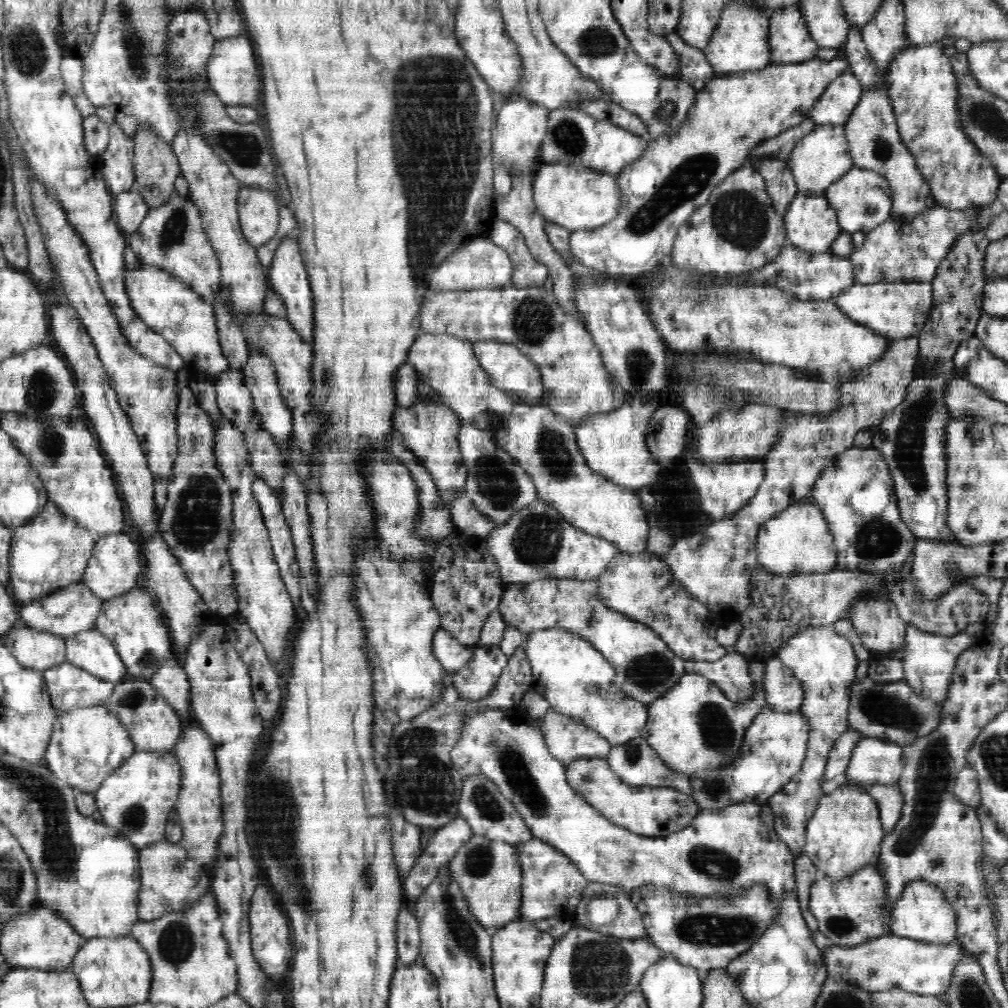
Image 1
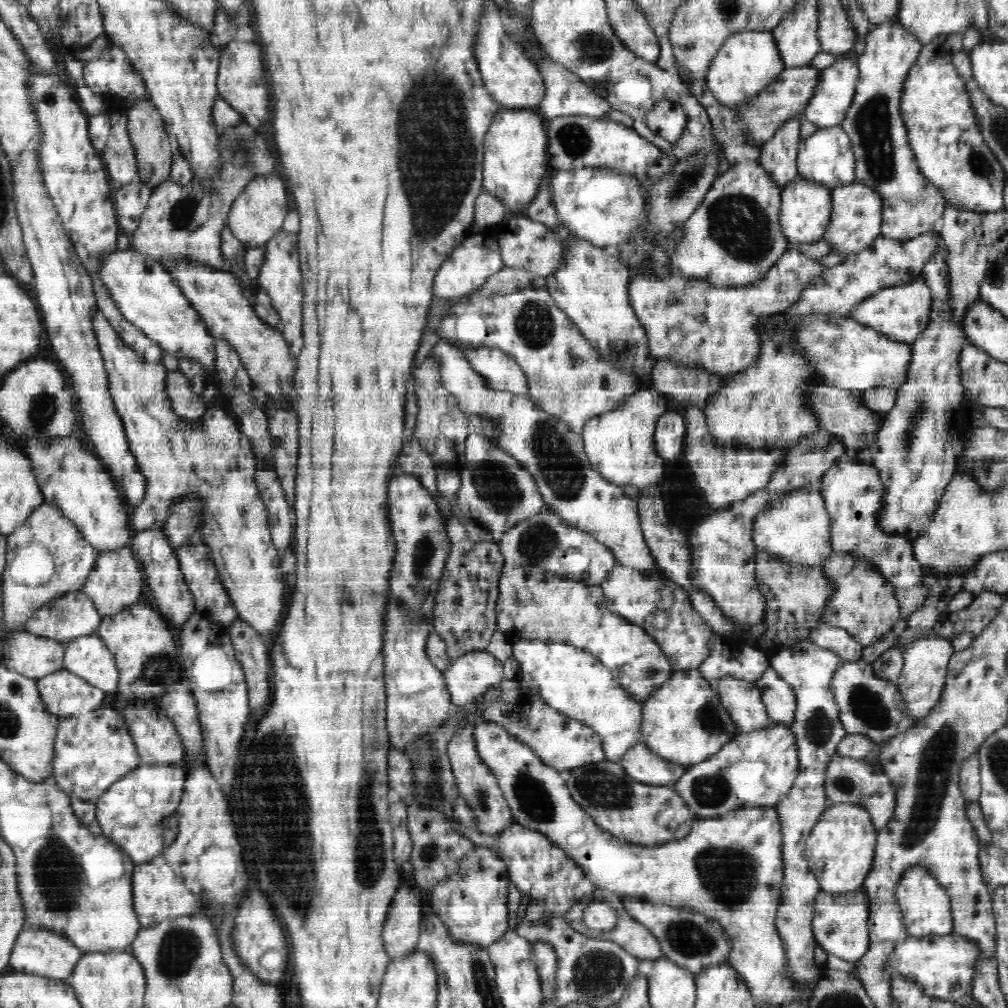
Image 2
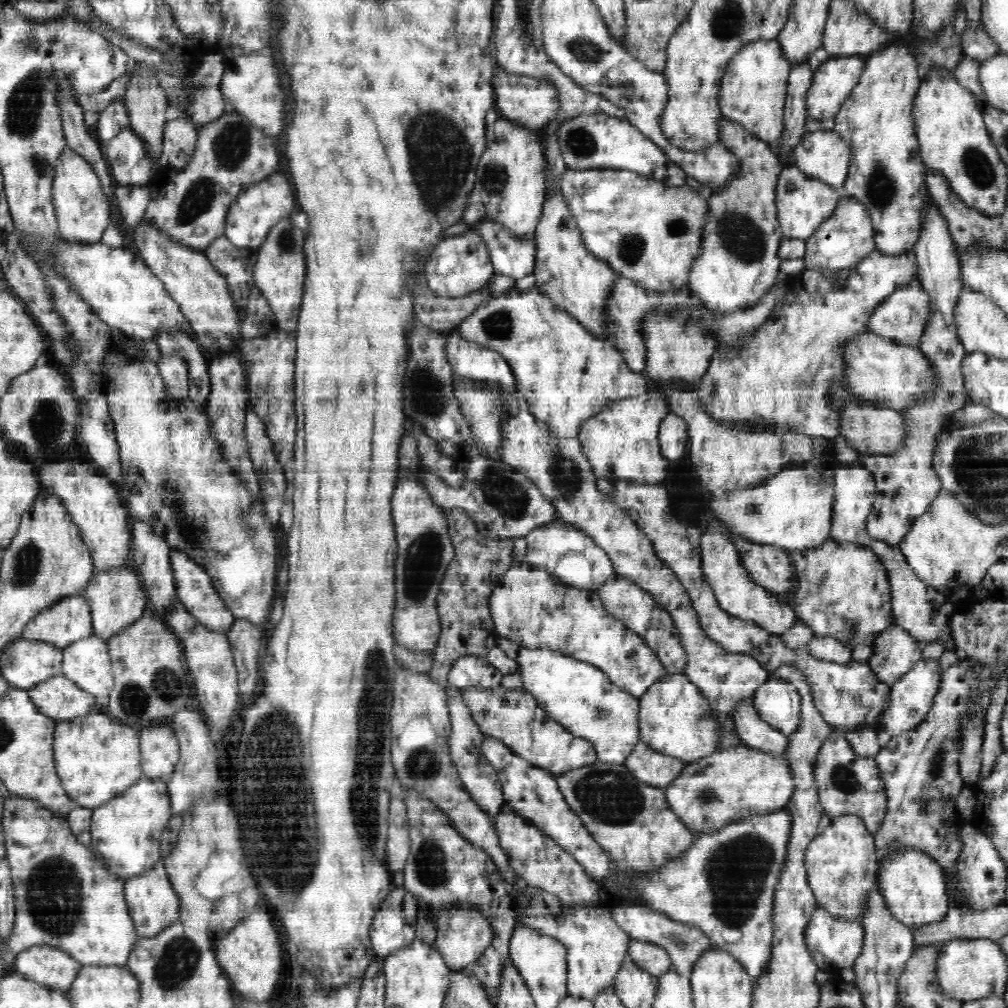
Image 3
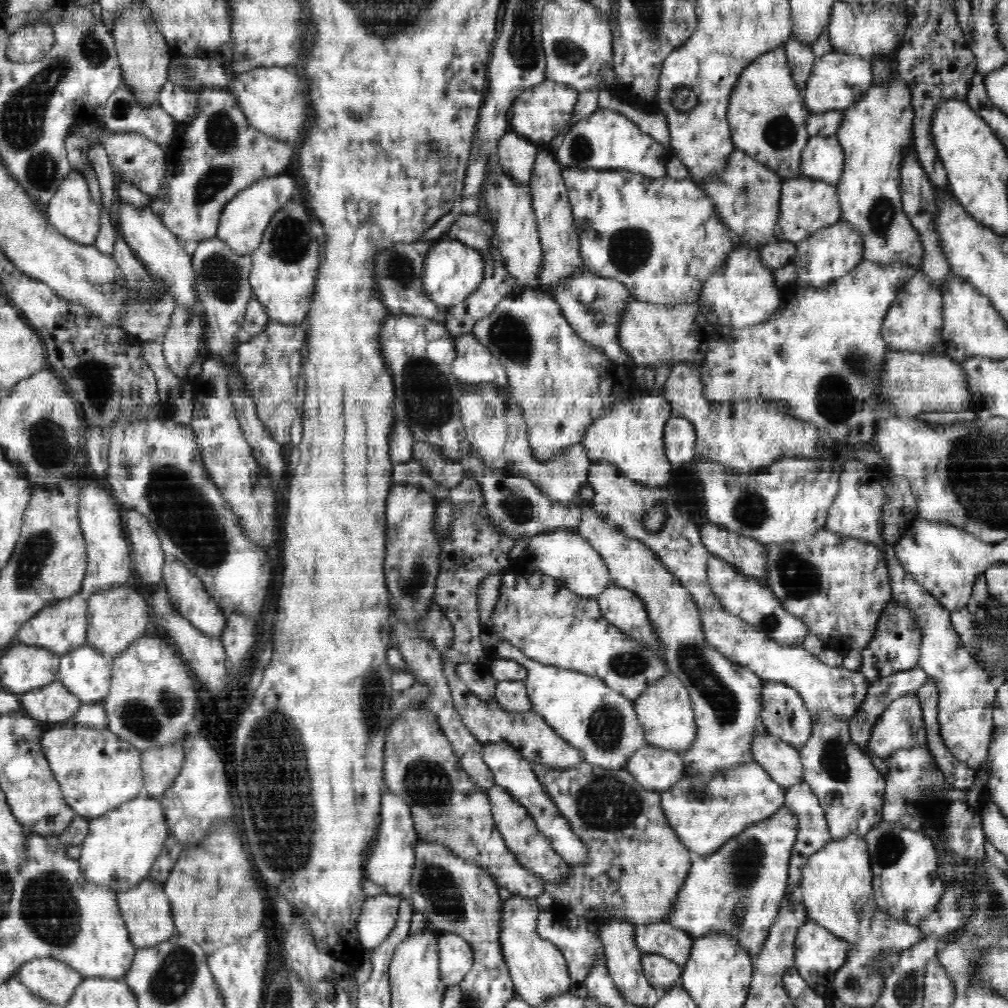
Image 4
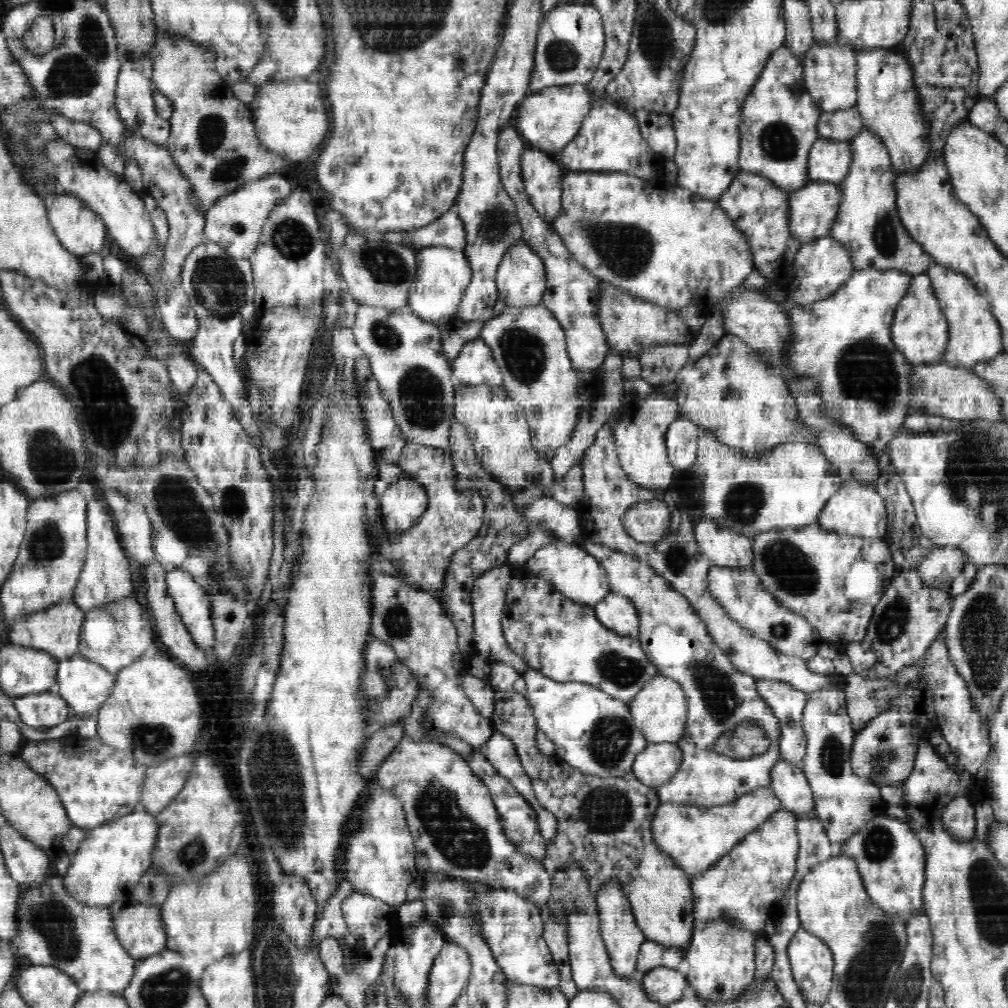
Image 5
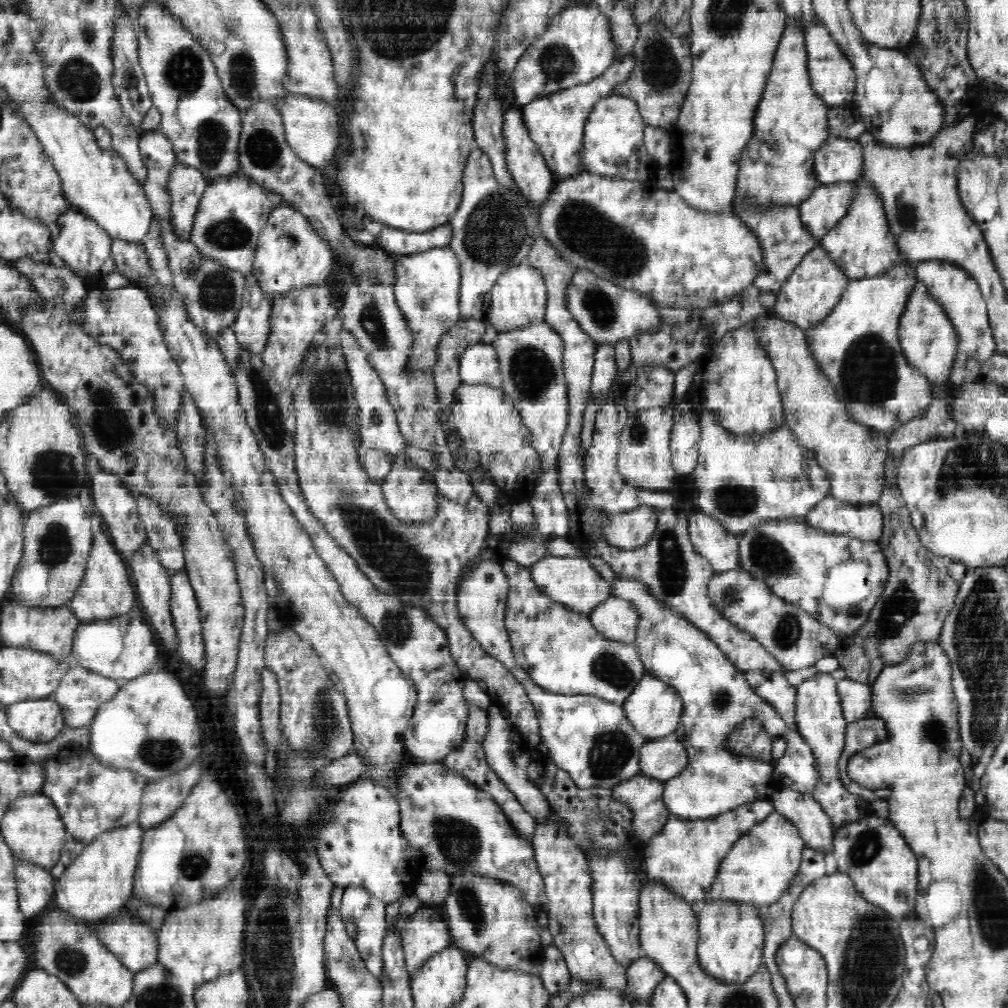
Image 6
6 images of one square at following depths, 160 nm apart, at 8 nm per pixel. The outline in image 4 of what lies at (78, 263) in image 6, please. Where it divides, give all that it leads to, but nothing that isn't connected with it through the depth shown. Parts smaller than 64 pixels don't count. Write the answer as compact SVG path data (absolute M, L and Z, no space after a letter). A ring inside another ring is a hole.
M77 170L65 175L50 200L46 217L65 238L83 245L95 245L100 232L100 210L93 203L87 179Z

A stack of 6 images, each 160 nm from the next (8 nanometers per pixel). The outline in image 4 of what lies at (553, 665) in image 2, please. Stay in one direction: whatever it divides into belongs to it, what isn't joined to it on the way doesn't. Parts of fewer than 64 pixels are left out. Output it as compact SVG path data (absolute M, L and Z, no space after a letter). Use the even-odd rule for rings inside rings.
M502 573L484 578L478 590L478 602L482 619L481 639L488 656L504 661L518 662L527 671L525 681L531 711L542 716L560 738L566 739L583 753L583 762L610 769L626 768L630 757L640 747L645 747L644 730L641 729L635 711L635 701L625 698L604 683L600 676L586 675L572 668L560 668L528 658L518 648L497 635L491 624L493 607L502 586Z

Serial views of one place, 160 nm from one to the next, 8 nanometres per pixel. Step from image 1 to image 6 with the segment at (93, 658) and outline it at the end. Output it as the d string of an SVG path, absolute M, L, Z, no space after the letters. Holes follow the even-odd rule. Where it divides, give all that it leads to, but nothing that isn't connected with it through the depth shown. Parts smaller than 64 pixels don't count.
M69 662L64 666L65 676L61 679L56 693L52 696L63 711L66 728L79 728L91 725L99 706L113 698L120 691L121 681L107 678L86 667L76 666Z

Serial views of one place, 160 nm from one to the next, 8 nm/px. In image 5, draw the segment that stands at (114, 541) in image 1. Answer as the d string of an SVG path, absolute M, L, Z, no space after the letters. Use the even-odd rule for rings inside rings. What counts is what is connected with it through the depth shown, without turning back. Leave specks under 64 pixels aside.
M133 597L113 599L112 602L93 607L86 614L77 654L117 674L138 656L158 646L153 620L150 620L148 613Z

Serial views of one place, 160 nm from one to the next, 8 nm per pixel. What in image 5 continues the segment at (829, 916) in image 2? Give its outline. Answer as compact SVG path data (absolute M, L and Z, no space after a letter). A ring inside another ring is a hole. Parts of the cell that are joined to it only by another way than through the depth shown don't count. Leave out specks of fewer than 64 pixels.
M800 929L787 948L792 974L805 1002L822 1006L834 980L834 954L819 936Z

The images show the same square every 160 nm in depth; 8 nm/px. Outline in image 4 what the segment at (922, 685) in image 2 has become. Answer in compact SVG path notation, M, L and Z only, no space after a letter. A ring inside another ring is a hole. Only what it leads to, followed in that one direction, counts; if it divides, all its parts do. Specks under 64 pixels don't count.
M911 693L909 696L898 698L892 702L878 718L874 730L872 730L871 740L868 742L868 746L864 747L867 757L884 760L900 747L924 742L927 731L923 716L917 693Z

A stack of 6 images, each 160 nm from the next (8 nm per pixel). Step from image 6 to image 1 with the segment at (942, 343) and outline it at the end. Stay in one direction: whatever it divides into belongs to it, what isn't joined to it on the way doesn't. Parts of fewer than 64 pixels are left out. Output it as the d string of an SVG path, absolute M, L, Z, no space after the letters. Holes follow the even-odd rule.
M878 281L854 283L834 298L837 309L848 319L860 323L889 340L918 336L929 320L933 302L932 283Z

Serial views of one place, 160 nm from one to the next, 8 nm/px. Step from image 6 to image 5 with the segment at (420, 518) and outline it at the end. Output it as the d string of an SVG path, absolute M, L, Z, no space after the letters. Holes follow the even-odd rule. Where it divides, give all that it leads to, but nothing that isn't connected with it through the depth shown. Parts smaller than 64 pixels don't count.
M404 472L380 495L380 510L388 529L389 540L411 530L426 512L429 498L426 489L414 477Z

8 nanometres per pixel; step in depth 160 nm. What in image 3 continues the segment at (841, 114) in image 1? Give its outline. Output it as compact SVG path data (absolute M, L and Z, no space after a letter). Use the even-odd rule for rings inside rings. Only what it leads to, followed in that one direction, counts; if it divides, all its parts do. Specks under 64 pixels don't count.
M859 55L831 56L813 74L807 94L811 120L834 122L836 113L860 82L865 61Z

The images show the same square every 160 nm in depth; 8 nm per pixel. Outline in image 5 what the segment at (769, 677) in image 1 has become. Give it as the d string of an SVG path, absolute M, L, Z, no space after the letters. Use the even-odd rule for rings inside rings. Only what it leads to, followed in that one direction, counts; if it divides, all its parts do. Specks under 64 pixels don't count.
M758 679L756 689L760 697L768 703L781 727L779 749L788 763L802 767L806 751L806 737L802 727L807 694L795 690L781 681Z

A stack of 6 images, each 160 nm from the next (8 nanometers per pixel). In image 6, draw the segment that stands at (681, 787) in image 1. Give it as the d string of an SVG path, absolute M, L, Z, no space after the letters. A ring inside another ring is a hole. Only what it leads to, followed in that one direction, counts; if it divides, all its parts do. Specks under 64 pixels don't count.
M674 735L648 740L640 749L641 773L657 781L666 781L688 766L684 745Z

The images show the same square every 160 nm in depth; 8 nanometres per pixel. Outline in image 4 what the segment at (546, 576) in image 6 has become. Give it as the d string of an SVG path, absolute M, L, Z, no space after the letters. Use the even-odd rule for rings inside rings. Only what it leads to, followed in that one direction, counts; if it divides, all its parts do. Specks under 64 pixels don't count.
M565 528L530 537L523 556L532 562L532 568L558 580L568 590L584 597L597 597L611 584L610 573L604 559L583 535Z

